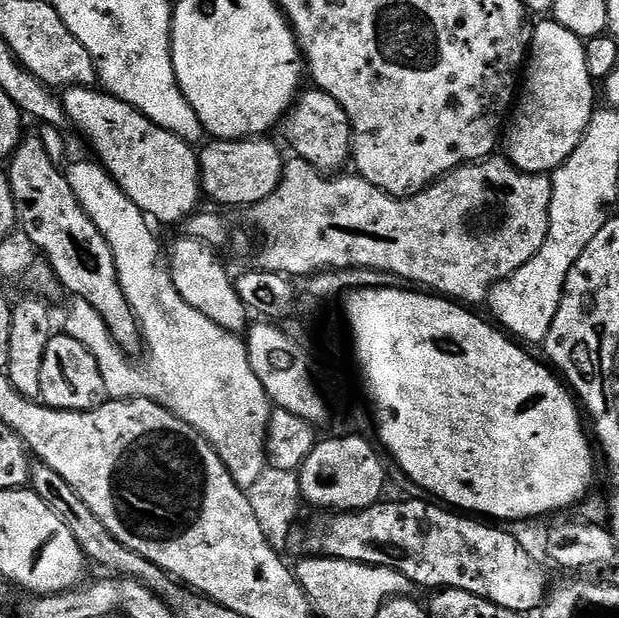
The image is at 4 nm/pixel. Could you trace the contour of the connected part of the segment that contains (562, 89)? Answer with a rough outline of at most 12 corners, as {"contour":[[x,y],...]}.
{"contour":[[532,28],[504,158],[552,173],[595,110],[585,43]]}

